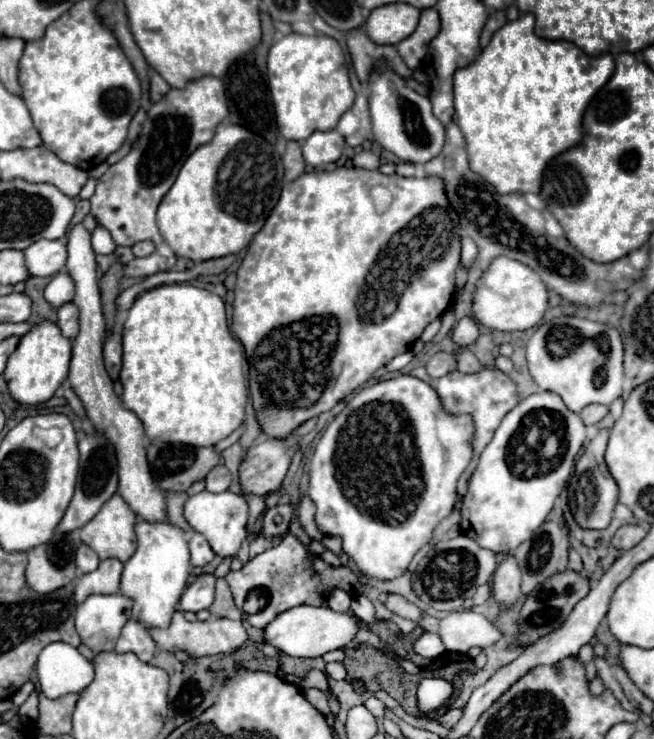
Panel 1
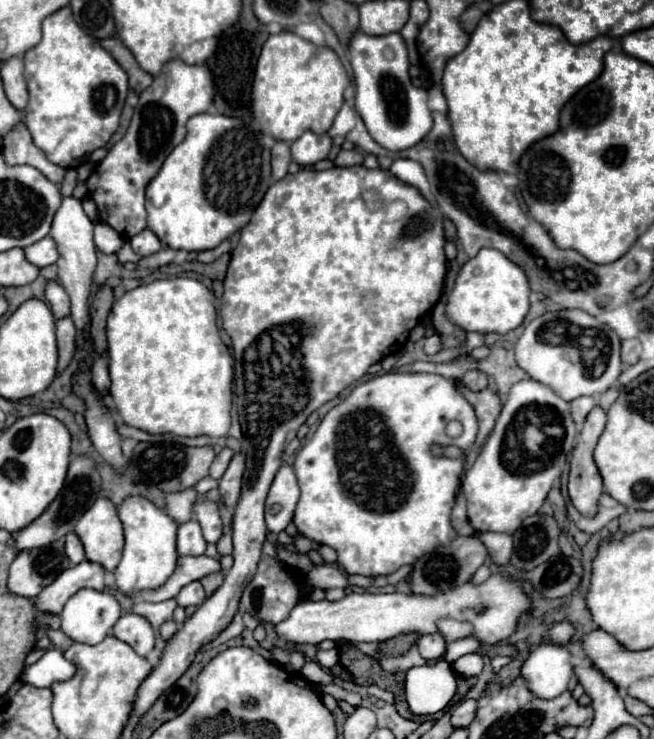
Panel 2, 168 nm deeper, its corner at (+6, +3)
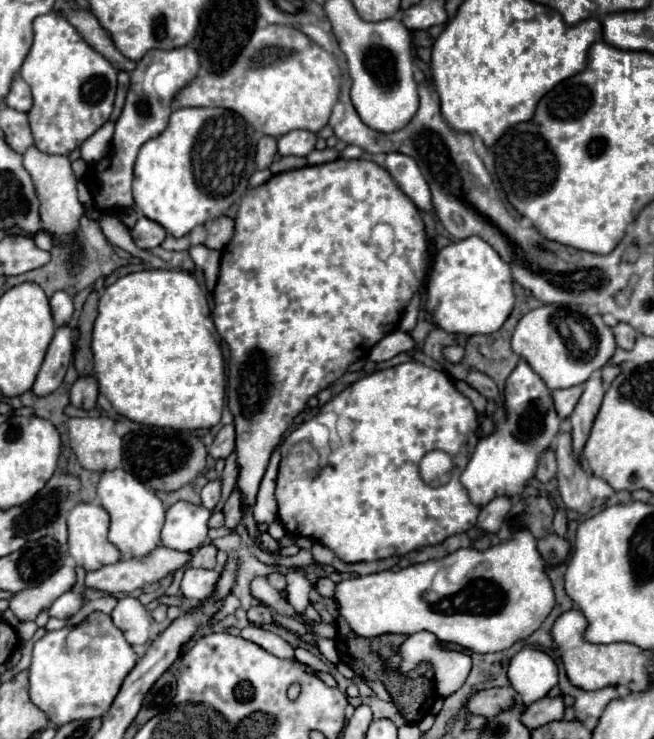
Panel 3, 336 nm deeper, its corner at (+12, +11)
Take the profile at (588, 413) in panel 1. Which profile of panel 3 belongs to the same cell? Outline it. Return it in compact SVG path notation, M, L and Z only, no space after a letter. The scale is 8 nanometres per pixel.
M572 386L566 390L552 390L550 392L560 418L568 418L572 414L576 402L580 400L580 392L582 392L582 386Z

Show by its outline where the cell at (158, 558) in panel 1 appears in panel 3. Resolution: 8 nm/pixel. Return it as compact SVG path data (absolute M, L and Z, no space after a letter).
M122 468L102 470L96 482L96 498L110 514L108 540L120 548L120 552L132 552L134 558L144 558L158 546L160 530L164 526L164 506L160 498L140 484L132 474L124 472Z

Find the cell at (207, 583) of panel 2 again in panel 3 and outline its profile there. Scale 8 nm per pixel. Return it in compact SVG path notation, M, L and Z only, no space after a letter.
M214 544L200 546L190 558L190 566L192 568L214 568L216 566L216 552L218 552L218 548Z

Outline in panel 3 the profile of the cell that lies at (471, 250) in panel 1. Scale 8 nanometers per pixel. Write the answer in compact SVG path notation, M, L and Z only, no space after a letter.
M386 156L384 168L390 172L390 176L394 178L396 186L420 208L426 212L432 212L432 200L430 200L430 192L428 192L428 184L416 164L416 160L412 160L410 156Z

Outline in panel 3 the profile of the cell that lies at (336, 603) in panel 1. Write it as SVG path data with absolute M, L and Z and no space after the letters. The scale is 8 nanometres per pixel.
M324 576L324 578L318 578L318 582L316 582L314 588L316 588L316 592L318 592L320 596L324 596L324 598L332 598L334 592L336 592L336 582L334 582L332 578Z

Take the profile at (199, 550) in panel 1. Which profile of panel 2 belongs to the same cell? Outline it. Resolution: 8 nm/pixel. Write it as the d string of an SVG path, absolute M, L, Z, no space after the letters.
M190 520L178 526L178 554L180 556L202 556L206 550L206 542L202 538L200 524Z

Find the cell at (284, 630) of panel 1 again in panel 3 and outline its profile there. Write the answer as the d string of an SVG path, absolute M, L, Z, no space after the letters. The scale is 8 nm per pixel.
M516 530L512 532L512 536L506 540L506 542L500 542L496 546L490 546L486 548L484 552L482 550L476 550L476 548L460 548L444 558L438 558L438 560L428 560L428 562L422 562L422 564L412 564L408 568L400 568L400 570L384 570L384 572L376 572L376 574L368 574L368 576L352 576L344 582L338 584L336 588L336 594L334 594L334 608L348 620L348 624L352 626L352 630L358 634L358 636L366 636L366 638L372 638L372 636L380 636L380 634L388 634L388 632L394 632L394 634L414 634L414 632L420 632L420 630L428 630L432 634L438 636L440 642L454 642L470 652L478 652L478 654L492 654L492 652L502 652L502 650L508 650L514 642L518 640L526 640L532 632L536 632L540 628L540 624L546 620L546 616L550 614L550 610L554 608L556 600L554 600L554 588L552 588L552 582L546 574L546 564L536 548L536 538L528 532L528 530Z

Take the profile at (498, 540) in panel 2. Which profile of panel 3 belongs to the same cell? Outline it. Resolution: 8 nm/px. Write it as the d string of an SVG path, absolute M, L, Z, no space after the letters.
M496 496L492 498L480 512L478 516L478 528L482 528L484 532L498 532L500 524L504 522L508 510L510 510L512 500L508 496Z

